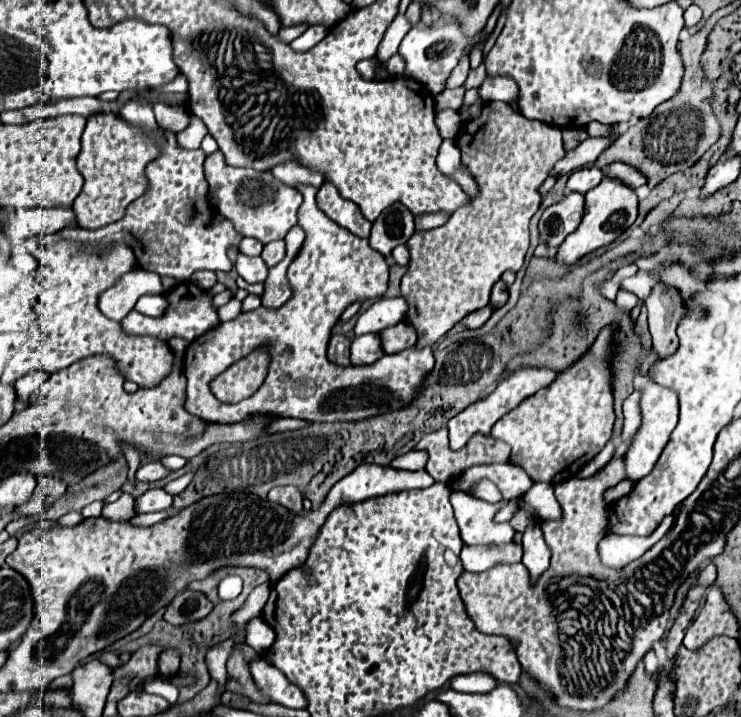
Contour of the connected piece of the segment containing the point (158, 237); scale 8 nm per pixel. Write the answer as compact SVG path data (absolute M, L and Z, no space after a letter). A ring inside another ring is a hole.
M145 99L127 101L119 109L119 113L129 123L153 131L153 137L161 147L161 155L155 161L151 161L145 169L145 175L149 179L149 189L143 197L139 197L129 205L127 215L121 221L93 231L71 227L59 231L59 235L67 239L77 239L83 243L85 251L95 251L95 253L105 251L113 241L121 241L129 247L135 247L137 265L141 269L155 271L159 275L169 275L175 277L177 281L187 281L199 269L231 271L231 261L227 259L225 253L229 245L237 247L241 237L239 233L235 233L231 221L223 219L223 223L213 223L213 209L207 199L209 185L203 175L205 153L201 149L195 151L179 149L179 145L175 145L175 133L165 131L155 123L153 107Z

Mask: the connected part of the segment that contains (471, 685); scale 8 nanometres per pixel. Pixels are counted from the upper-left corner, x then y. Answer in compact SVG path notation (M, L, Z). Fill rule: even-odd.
M471 673L471 675L457 675L451 679L451 689L461 693L489 693L497 685L495 679L487 677L485 673Z

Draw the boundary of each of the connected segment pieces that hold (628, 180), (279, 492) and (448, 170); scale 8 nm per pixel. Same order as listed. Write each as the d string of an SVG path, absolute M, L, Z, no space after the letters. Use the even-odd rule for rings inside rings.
M621 161L611 163L607 175L623 181L625 185L629 185L629 187L633 187L633 189L637 189L637 187L641 187L641 185L647 183L647 177L645 177L639 169L631 167L631 165L625 165L625 163L621 163Z
M285 485L285 487L275 487L269 491L269 499L273 503L279 503L291 511L303 511L303 505L301 505L301 491L293 485Z
M445 139L441 144L436 158L439 170L447 176L455 179L469 196L475 196L478 193L476 181L468 173L467 169L461 163L461 151L454 140Z

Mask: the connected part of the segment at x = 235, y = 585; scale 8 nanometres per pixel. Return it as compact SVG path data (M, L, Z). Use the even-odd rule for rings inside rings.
M227 575L219 581L219 599L229 601L235 599L241 593L241 577L239 575Z

